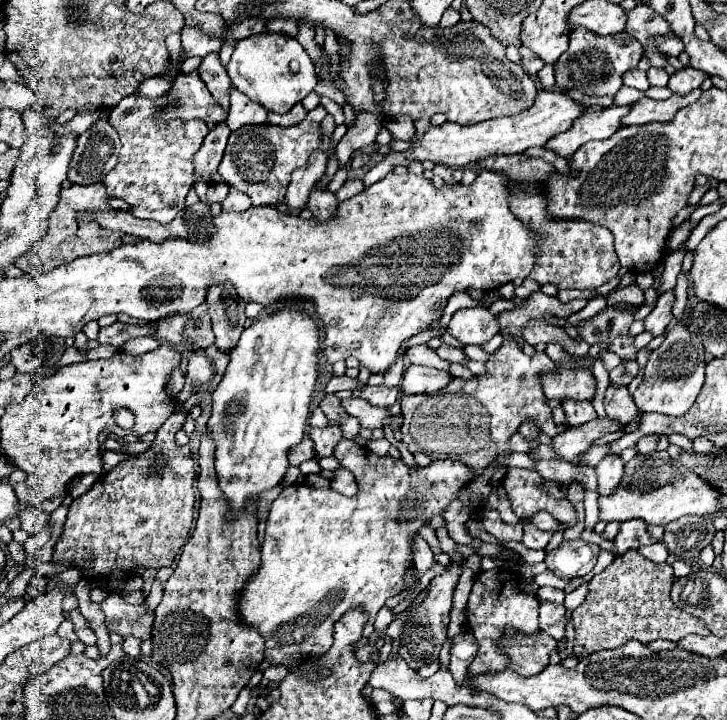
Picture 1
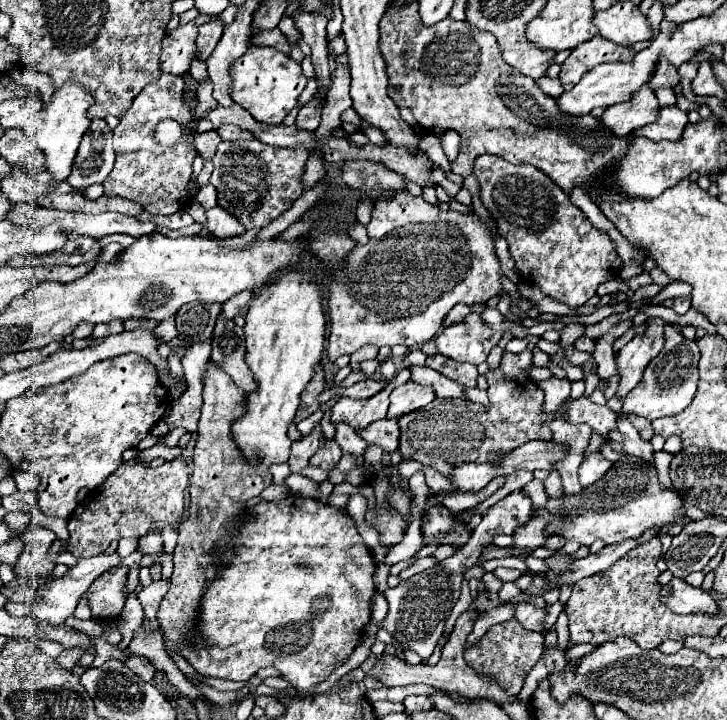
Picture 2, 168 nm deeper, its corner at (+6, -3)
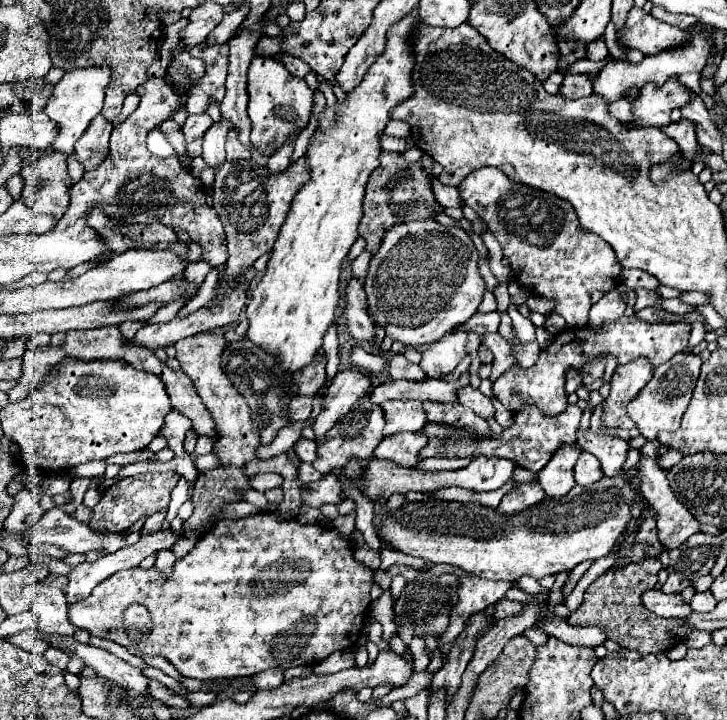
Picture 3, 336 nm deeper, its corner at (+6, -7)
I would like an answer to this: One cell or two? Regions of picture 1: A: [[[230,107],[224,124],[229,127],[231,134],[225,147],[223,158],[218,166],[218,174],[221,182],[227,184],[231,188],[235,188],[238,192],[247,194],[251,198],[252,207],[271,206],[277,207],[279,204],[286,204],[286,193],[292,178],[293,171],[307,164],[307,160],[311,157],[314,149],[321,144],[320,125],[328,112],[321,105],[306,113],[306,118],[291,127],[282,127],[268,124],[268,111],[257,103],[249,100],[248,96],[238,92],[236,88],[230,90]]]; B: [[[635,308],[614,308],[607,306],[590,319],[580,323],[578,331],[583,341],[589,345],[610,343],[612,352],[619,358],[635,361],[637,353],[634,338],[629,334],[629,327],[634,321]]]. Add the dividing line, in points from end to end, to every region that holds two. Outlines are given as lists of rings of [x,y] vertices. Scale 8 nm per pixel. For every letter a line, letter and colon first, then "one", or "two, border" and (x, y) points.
A: two, border (267, 124), (248, 124), (231, 131)
B: one

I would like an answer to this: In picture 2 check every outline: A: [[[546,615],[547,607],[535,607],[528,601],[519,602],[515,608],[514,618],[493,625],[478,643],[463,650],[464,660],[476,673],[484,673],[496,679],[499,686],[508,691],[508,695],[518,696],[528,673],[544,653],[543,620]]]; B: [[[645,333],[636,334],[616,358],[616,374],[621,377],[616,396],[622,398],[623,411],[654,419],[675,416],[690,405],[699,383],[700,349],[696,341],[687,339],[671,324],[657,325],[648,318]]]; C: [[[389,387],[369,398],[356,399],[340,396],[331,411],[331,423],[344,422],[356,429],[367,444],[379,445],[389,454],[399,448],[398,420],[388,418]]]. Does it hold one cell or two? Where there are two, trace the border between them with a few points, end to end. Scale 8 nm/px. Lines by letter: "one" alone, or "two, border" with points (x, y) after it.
A: two, border (513, 618), (516, 618), (528, 630), (543, 633)
B: two, border (664, 327), (664, 343), (662, 348), (646, 365), (641, 377), (623, 398)
C: two, border (385, 415), (383, 418), (374, 420), (356, 430)

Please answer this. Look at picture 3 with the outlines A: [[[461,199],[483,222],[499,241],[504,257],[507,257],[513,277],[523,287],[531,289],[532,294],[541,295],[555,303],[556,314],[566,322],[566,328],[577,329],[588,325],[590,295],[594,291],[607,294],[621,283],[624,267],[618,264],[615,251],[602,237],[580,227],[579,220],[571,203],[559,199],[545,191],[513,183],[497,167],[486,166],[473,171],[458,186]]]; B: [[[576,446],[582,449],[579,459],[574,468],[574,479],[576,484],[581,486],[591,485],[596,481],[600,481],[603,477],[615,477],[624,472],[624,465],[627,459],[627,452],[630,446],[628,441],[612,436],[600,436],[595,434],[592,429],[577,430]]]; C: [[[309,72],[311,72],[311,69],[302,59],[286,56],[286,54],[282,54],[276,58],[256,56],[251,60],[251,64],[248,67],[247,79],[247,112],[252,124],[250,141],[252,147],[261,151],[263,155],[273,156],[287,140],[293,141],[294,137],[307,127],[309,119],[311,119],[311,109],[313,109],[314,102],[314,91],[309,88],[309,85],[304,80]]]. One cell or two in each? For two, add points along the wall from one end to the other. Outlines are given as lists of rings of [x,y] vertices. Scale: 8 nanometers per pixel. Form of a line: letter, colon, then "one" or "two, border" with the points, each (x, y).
A: one
B: two, border (582, 451), (590, 452), (598, 460), (604, 476)
C: two, border (279, 57), (278, 59), (292, 74), (303, 79)

